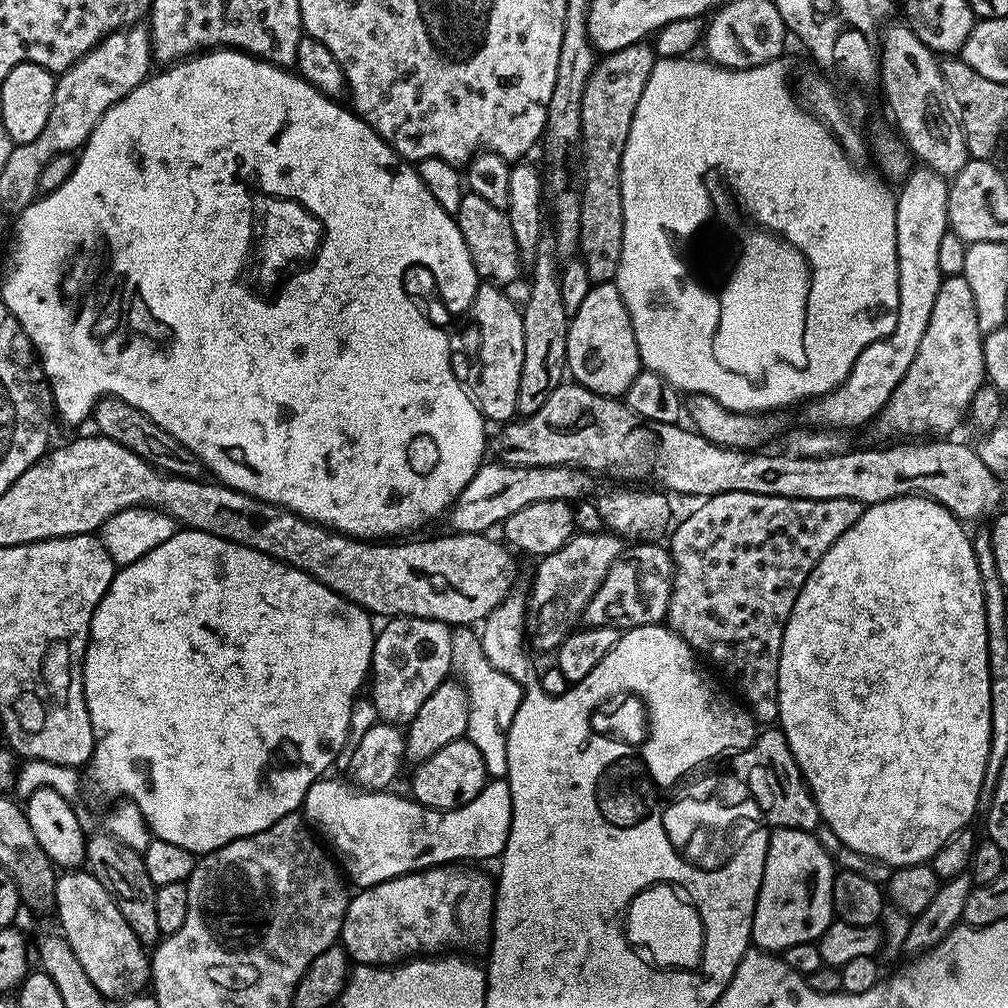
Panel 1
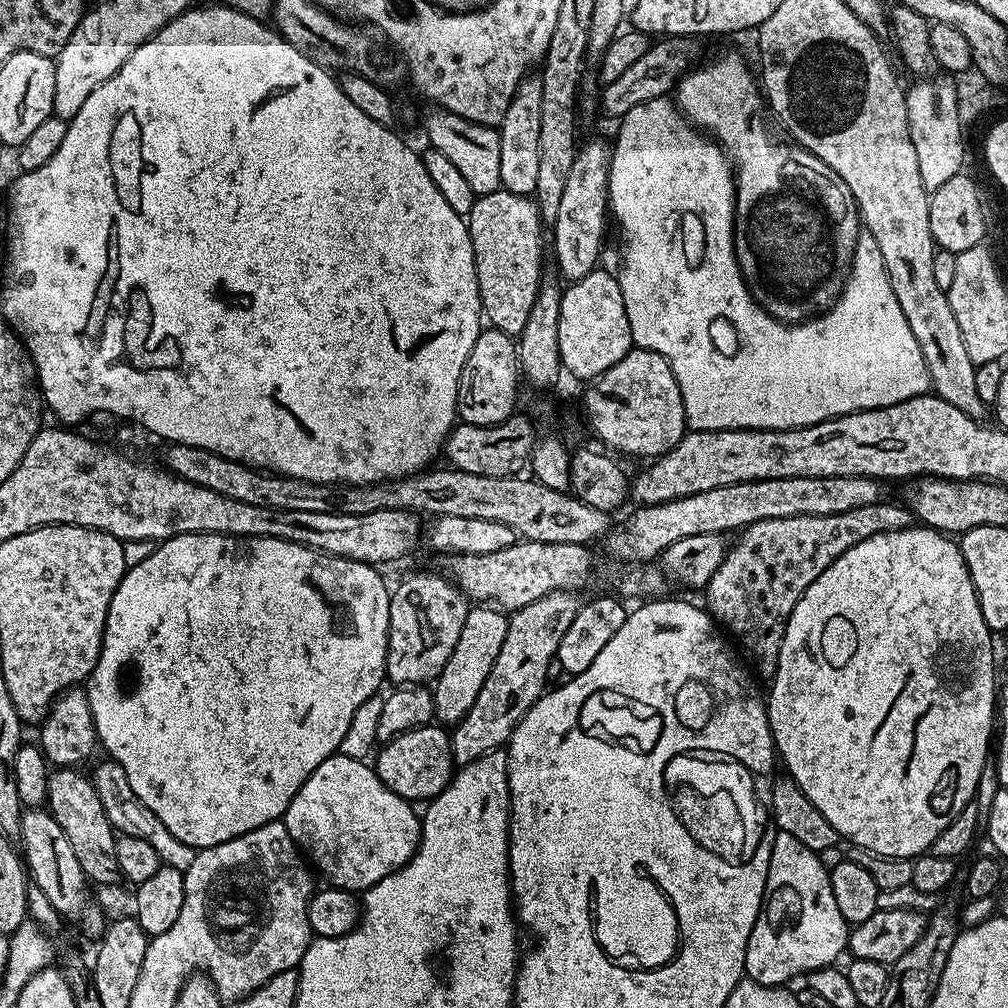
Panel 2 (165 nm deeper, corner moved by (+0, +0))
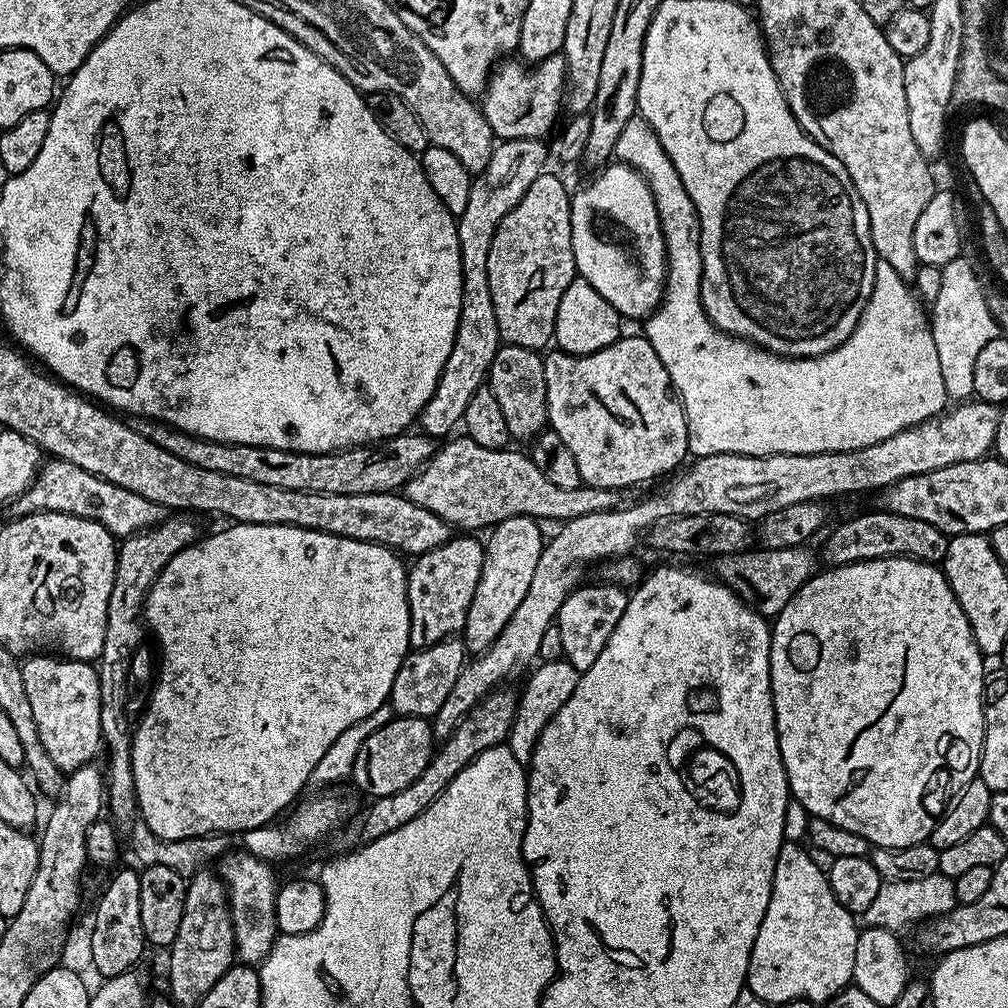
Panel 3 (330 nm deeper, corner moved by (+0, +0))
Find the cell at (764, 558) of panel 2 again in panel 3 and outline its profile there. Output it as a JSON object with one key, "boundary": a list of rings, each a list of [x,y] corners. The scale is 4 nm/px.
{"boundary":[[[883,510],[864,512],[853,520],[844,520],[824,540],[824,556],[832,566],[858,564],[861,560],[880,560],[884,556],[906,556],[925,560],[928,564],[943,565],[949,537],[942,530],[930,526],[930,522],[918,522],[918,518],[902,518],[902,514],[890,514]]]}

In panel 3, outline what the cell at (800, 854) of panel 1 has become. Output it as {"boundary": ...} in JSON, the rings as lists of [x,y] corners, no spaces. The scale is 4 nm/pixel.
{"boundary":[[[799,843],[780,845],[776,869],[772,879],[772,893],[766,914],[760,923],[758,934],[752,943],[748,963],[747,991],[763,1000],[765,1005],[787,1005],[790,1000],[814,1000],[825,1002],[849,986],[854,970],[854,950],[858,924],[853,913],[847,912],[834,898],[825,872],[818,870],[810,860],[808,848]]]}

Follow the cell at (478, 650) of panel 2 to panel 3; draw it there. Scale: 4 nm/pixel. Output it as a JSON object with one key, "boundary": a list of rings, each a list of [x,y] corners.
{"boundary":[[[511,516],[487,533],[482,574],[478,578],[462,633],[464,647],[469,653],[485,652],[498,634],[502,634],[506,622],[510,622],[510,614],[518,610],[522,598],[526,598],[526,590],[530,590],[530,581],[534,579],[534,570],[546,543],[546,536],[540,533],[539,527],[541,525],[533,517]]]}

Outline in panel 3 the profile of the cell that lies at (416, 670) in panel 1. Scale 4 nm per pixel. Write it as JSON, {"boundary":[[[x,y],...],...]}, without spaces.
{"boundary":[[[456,534],[442,546],[415,557],[408,568],[409,645],[429,648],[463,633],[466,614],[484,565],[485,545],[472,534]]]}

